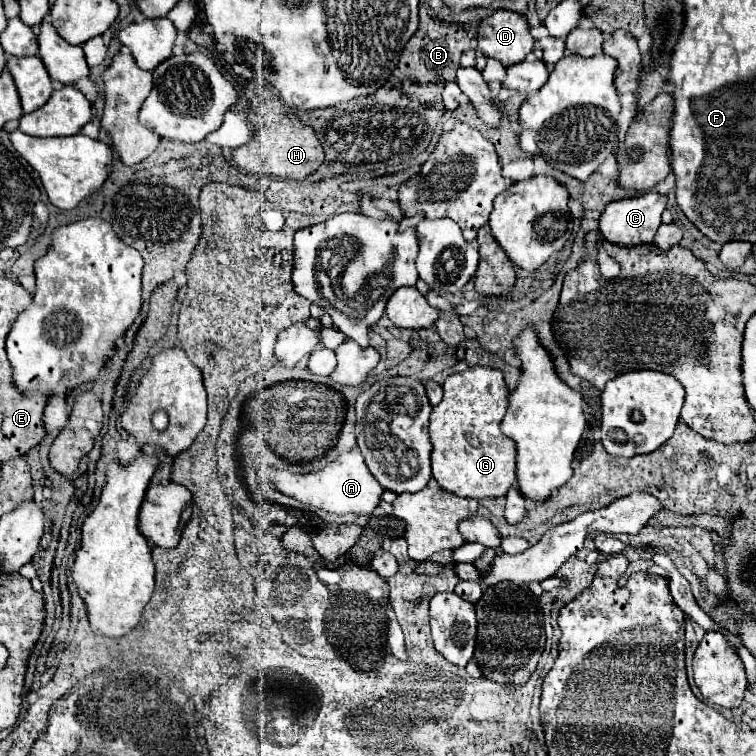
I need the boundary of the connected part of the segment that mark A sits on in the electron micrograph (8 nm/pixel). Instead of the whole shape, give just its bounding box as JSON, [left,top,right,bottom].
[256,452,382,514]

